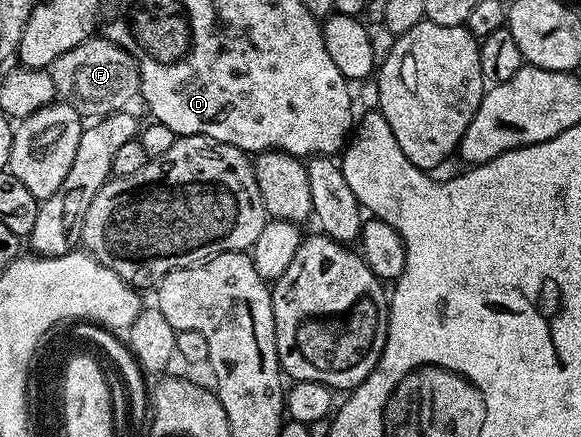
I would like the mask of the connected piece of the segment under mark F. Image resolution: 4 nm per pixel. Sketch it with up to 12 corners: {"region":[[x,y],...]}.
{"region":[[106,38],[50,69],[57,97],[84,118],[137,99],[136,59]]}

